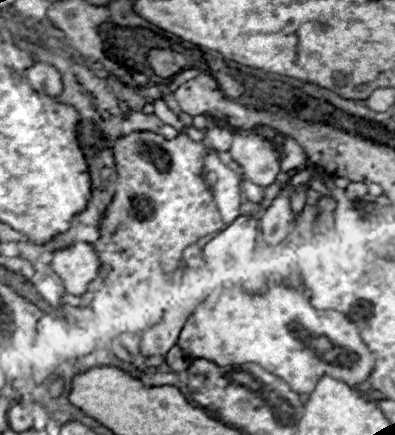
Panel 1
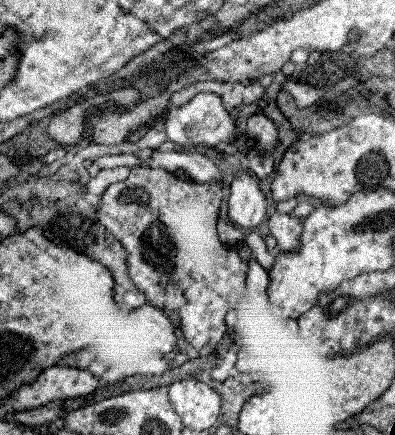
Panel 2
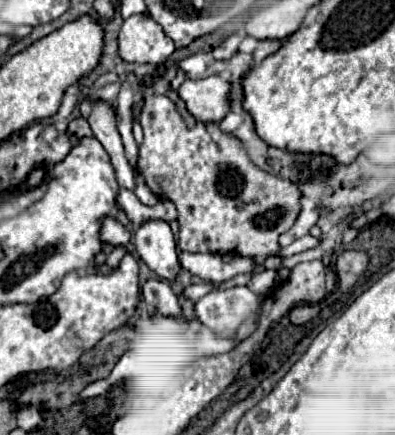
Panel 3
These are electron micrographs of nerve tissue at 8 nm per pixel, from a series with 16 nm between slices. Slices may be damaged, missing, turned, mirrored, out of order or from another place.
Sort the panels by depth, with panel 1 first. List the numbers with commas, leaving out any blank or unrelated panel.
1, 3, 2

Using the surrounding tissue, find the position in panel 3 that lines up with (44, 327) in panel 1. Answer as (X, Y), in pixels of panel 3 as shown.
(165, 45)

